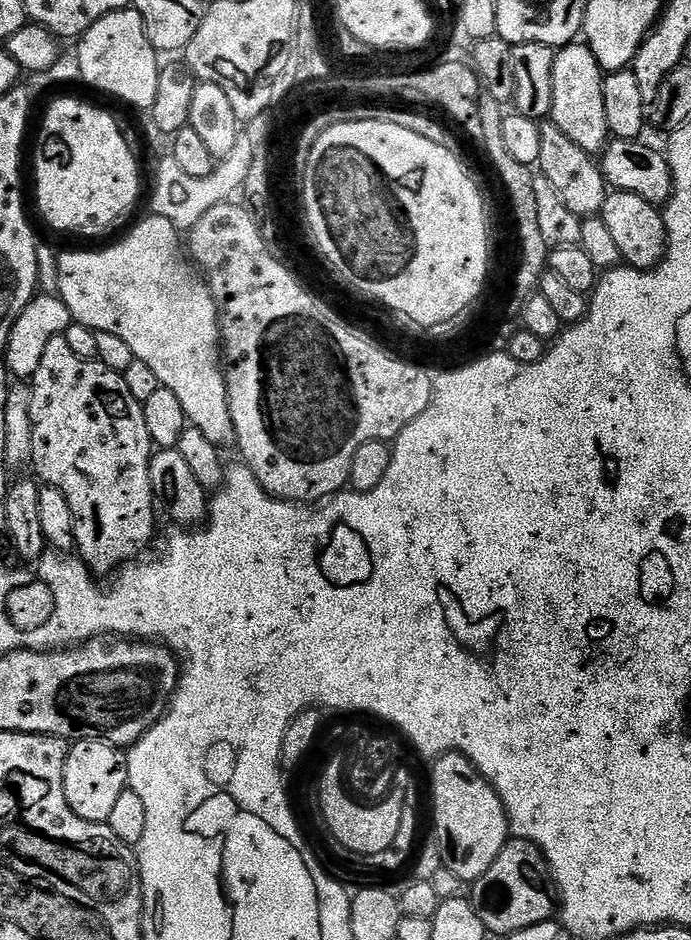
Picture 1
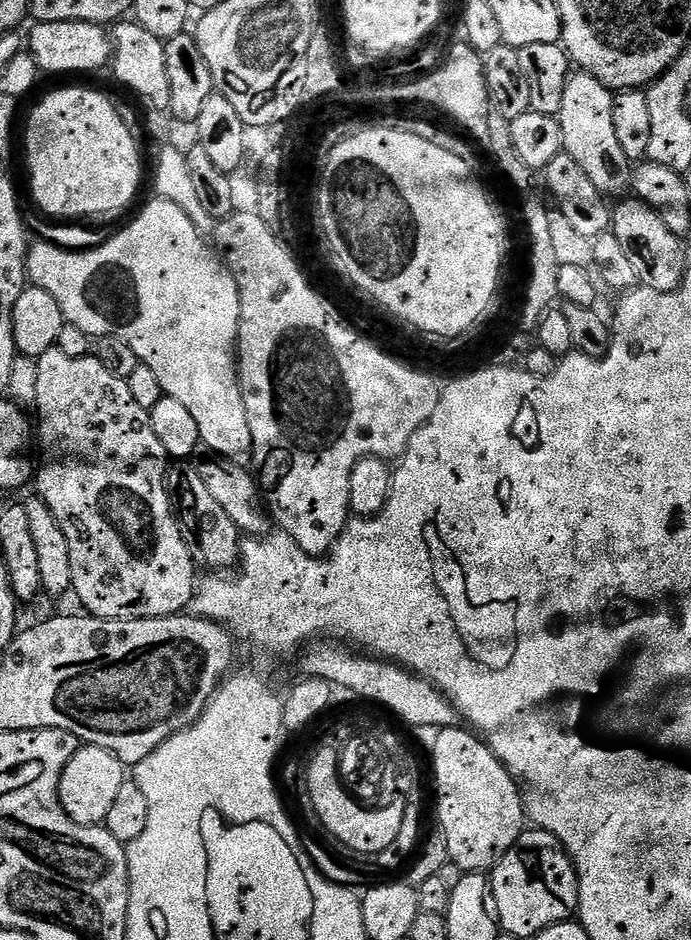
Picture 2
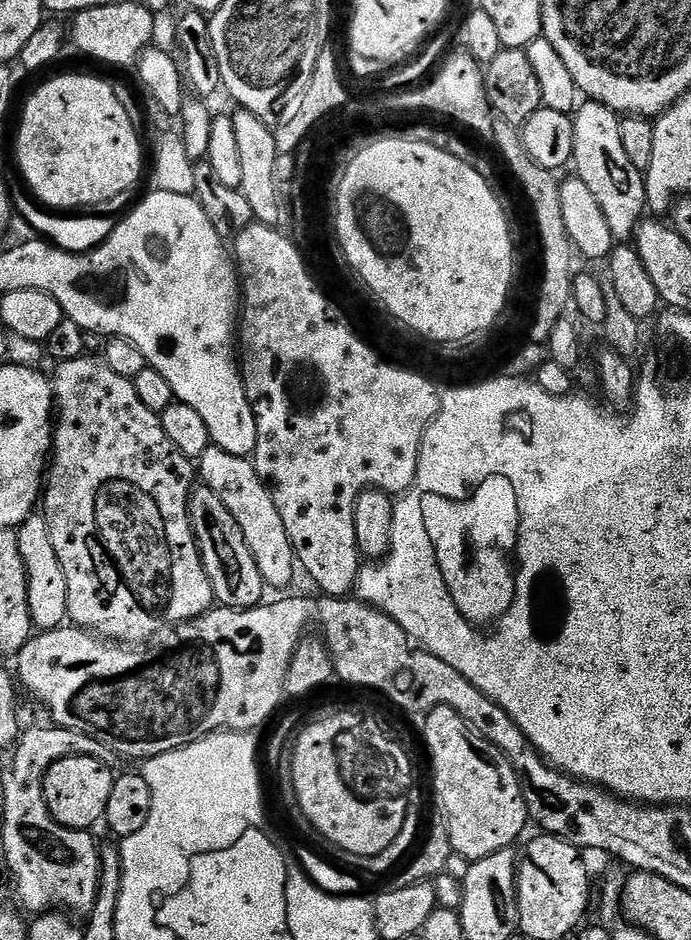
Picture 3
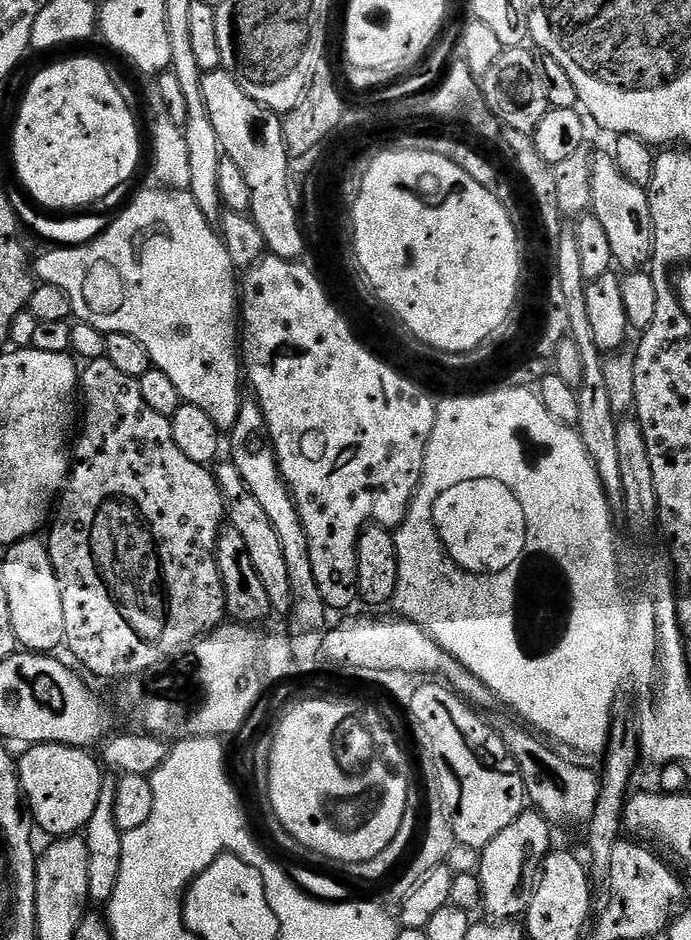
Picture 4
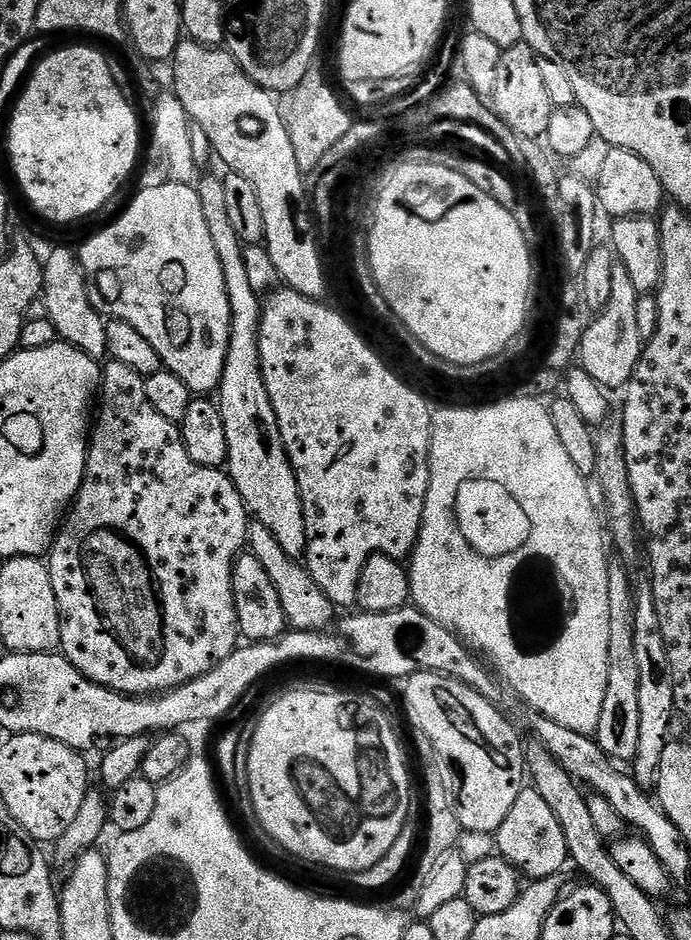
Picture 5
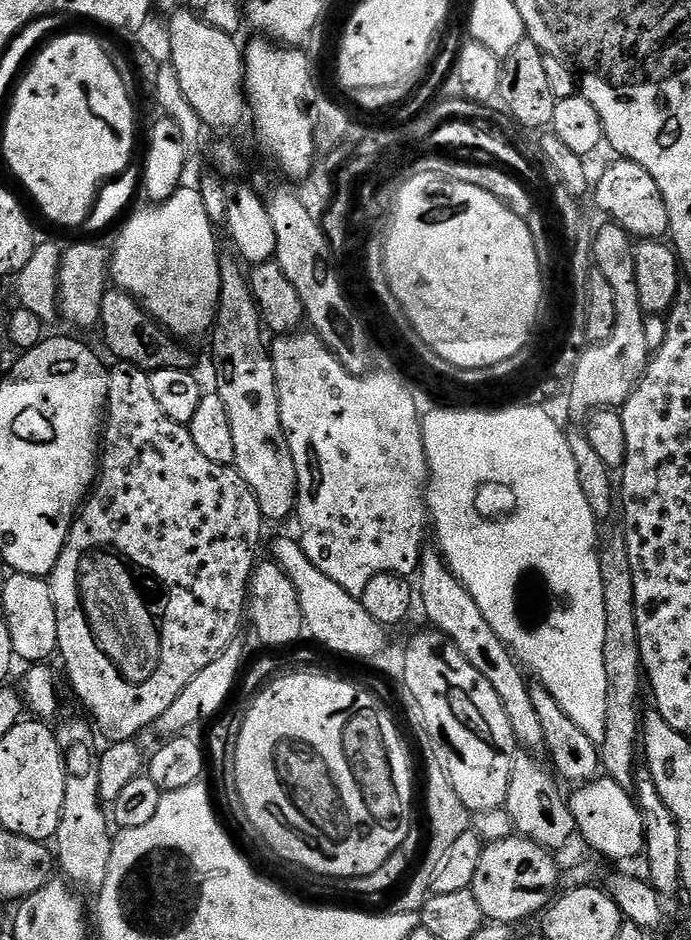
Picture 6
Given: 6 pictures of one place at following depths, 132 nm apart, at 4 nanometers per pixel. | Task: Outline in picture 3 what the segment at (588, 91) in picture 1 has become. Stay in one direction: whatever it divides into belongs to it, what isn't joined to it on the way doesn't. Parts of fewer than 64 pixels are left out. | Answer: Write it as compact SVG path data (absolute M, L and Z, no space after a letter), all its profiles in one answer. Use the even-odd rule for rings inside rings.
M584 102L577 107L572 116L574 126L574 150L571 163L575 175L594 193L606 222L610 222L613 237L620 242L633 239L636 226L646 212L644 203L644 173L639 172L630 162L626 150L622 147L620 133L621 117L605 104Z

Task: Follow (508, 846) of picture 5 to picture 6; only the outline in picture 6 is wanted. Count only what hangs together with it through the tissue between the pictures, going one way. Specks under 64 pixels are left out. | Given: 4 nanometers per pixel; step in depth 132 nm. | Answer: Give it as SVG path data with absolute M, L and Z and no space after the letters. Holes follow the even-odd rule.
M520 754L516 757L514 770L510 774L506 810L512 819L513 829L519 835L549 850L564 848L568 839L577 835L574 814L568 808L566 796L560 793L562 784L553 769L543 759L535 760L532 756L535 755Z

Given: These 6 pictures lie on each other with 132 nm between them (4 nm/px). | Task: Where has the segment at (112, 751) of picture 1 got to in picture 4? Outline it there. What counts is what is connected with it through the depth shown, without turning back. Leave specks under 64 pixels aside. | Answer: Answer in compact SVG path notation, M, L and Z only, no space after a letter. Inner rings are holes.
M33 744L25 747L23 751L24 757L21 755L18 760L20 785L35 827L39 831L41 828L42 831L49 832L49 837L52 838L77 835L90 822L94 806L98 806L98 794L102 794L106 776L102 771L101 761L91 751L69 748L67 744Z

